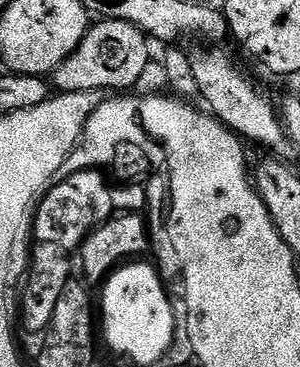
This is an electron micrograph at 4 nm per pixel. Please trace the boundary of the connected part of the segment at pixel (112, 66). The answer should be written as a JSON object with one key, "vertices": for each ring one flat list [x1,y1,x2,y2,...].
{"vertices":[[128,17,94,21,81,43,75,48,75,52,71,52,71,56,67,56,67,60,57,67,55,78,61,81,60,89,65,92,100,91,101,86,110,86,113,89,110,91,125,92,133,86,136,87,140,83,143,72,151,64,148,41,150,42,150,39,146,31]]}

